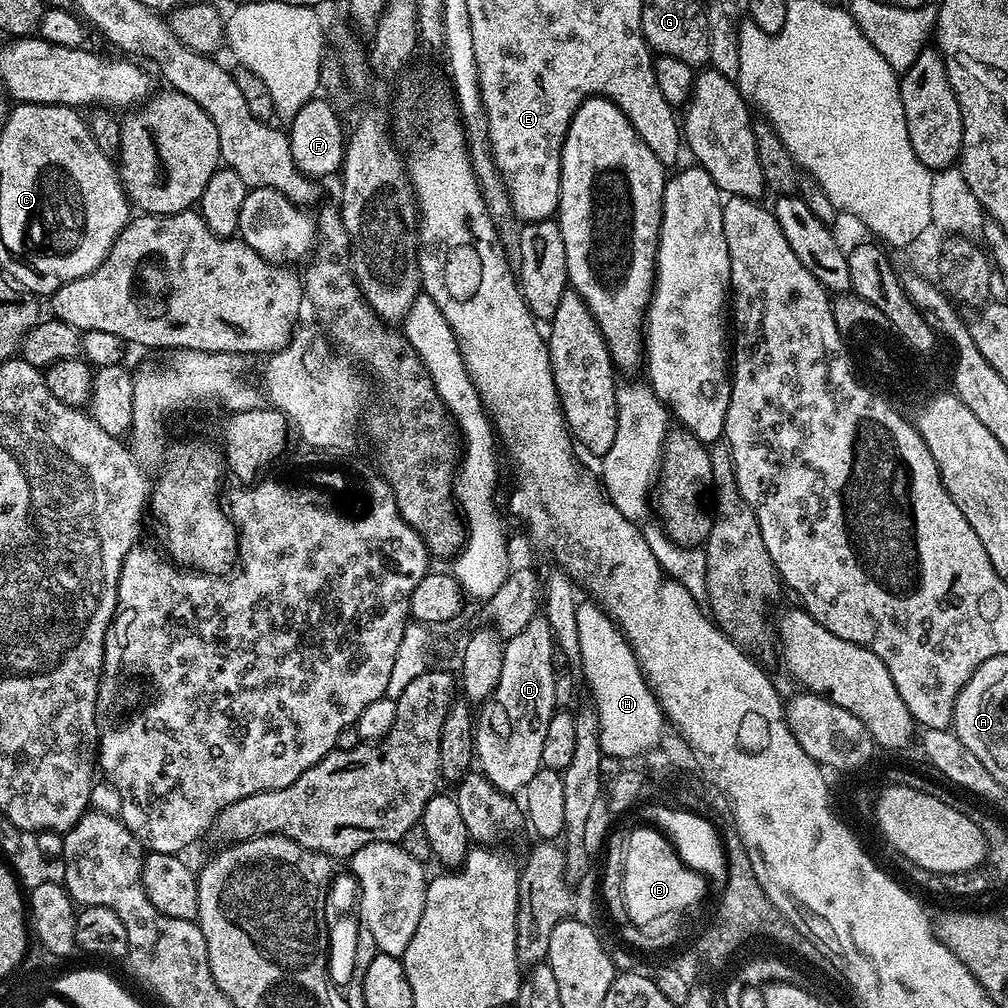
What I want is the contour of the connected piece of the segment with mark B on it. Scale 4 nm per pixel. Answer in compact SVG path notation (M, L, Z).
M655 826L646 828L633 827L630 831L630 844L627 847L625 866L625 904L629 924L644 926L654 918L665 916L675 911L687 913L687 908L692 908L704 896L704 891L709 891L708 880L695 870L688 868L686 862L679 857L671 841Z

